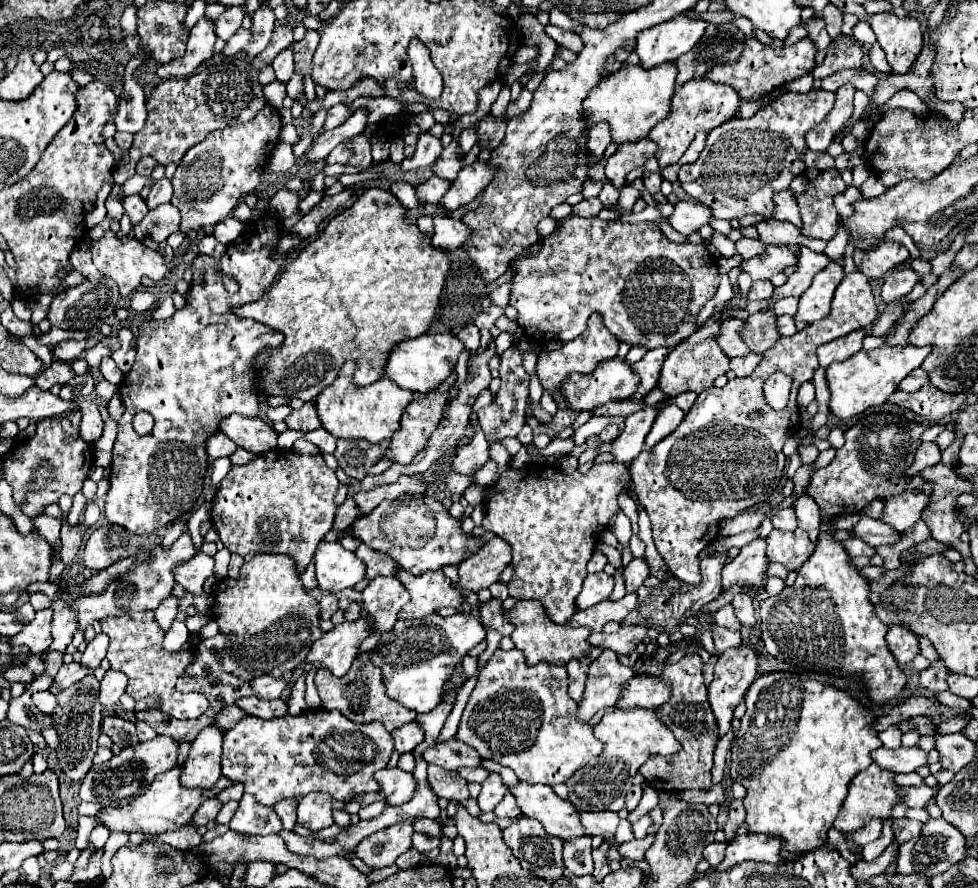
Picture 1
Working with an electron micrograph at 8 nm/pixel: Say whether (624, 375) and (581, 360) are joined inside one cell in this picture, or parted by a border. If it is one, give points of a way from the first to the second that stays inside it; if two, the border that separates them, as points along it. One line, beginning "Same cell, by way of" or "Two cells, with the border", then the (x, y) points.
Two cells, with the border (569, 408), (565, 394), (561, 390), (566, 379), (572, 373), (593, 373), (598, 363), (613, 359), (616, 356)

